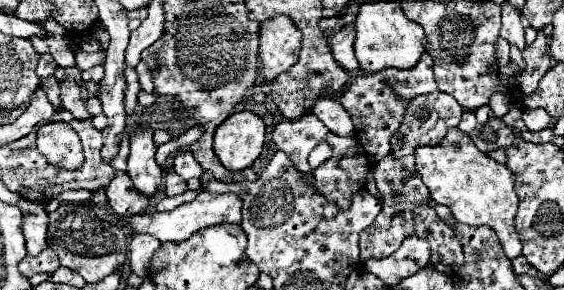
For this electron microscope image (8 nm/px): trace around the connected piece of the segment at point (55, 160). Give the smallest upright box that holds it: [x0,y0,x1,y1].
[37,121,85,169]

